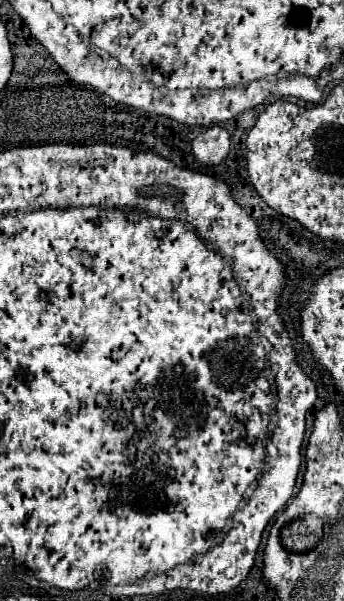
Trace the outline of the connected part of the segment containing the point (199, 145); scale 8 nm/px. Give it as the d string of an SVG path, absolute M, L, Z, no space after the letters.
M212 126L204 134L194 138L192 154L200 164L220 164L230 150L230 134L222 126Z

